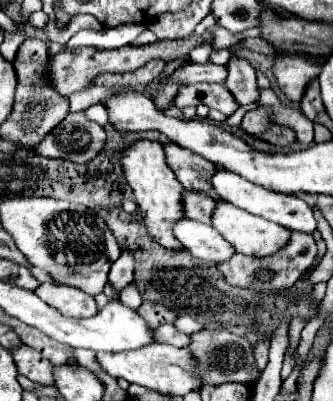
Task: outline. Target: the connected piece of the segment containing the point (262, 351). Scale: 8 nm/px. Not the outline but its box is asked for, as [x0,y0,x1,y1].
[254,341,268,369]

